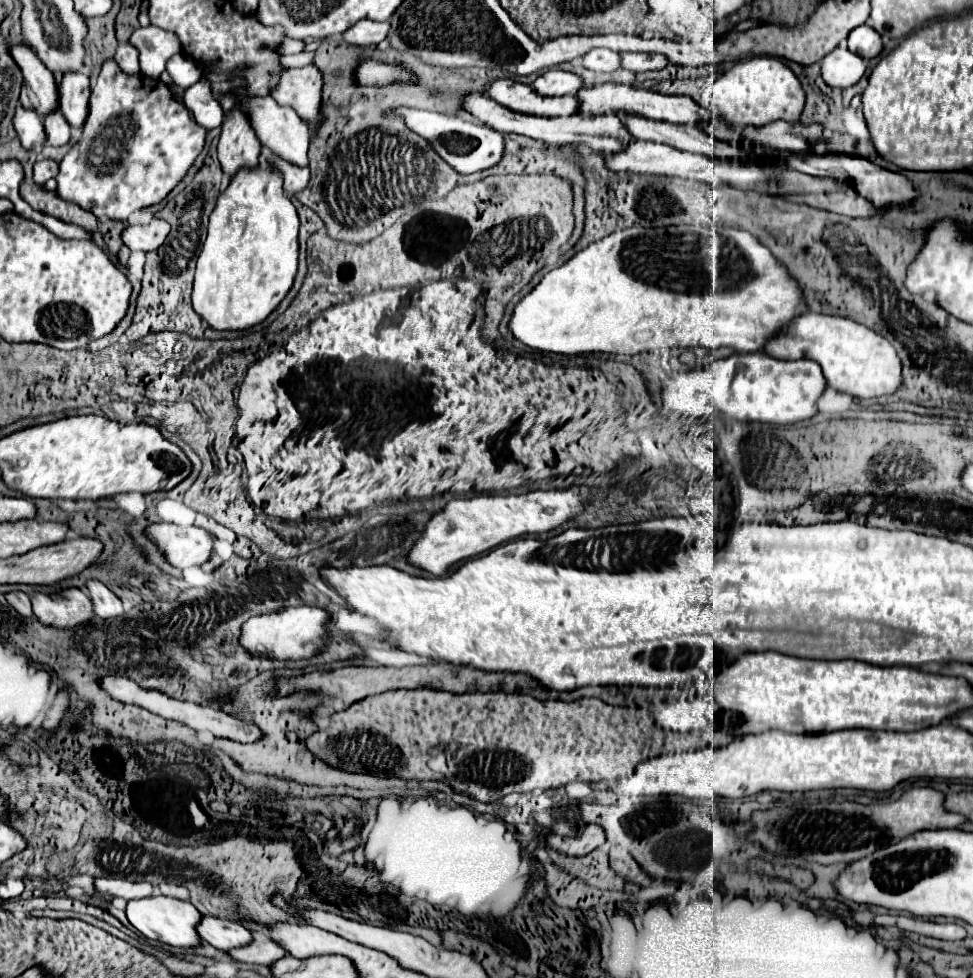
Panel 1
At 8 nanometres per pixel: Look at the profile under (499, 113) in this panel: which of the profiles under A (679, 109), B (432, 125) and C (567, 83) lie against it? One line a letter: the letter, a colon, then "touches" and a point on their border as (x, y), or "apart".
A: touches (599, 115)
B: touches (482, 123)
C: apart

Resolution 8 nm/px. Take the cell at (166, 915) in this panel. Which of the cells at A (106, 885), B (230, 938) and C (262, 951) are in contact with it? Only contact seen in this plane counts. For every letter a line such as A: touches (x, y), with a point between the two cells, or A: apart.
A: touches (139, 898)
B: touches (195, 928)
C: apart

